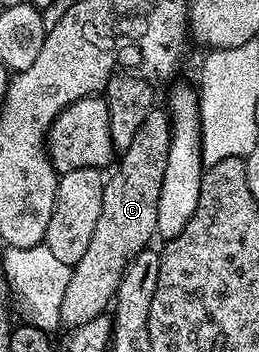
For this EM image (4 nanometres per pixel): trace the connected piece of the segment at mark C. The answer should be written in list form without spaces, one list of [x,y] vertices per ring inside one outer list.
[[[153,108],[134,135],[134,144],[123,151],[120,167],[118,162],[111,171],[113,174],[107,175],[102,192],[102,216],[98,216],[90,248],[86,248],[82,260],[71,267],[72,275],[62,298],[60,321],[65,327],[84,325],[105,313],[113,305],[116,289],[128,265],[149,249],[151,238],[157,237],[160,189],[166,176],[171,139],[172,119],[167,109]]]

